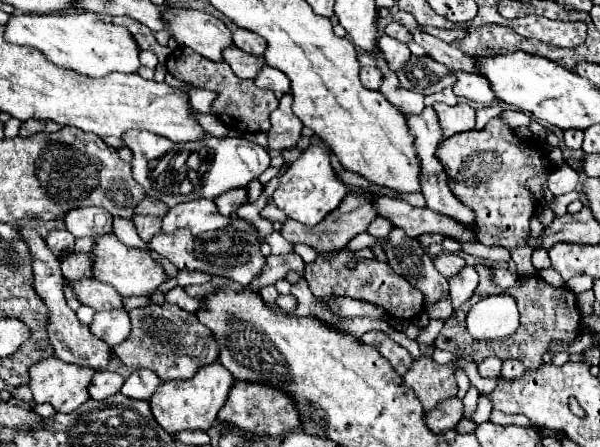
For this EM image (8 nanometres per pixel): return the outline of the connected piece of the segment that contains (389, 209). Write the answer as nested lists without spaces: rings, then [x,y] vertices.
[[[386,195],[376,197],[374,205],[378,215],[394,221],[394,225],[404,229],[408,237],[416,239],[422,233],[440,233],[460,243],[476,243],[476,235],[470,225],[464,225],[462,221],[456,221],[452,217],[442,217],[428,207],[412,207],[402,199]]]

